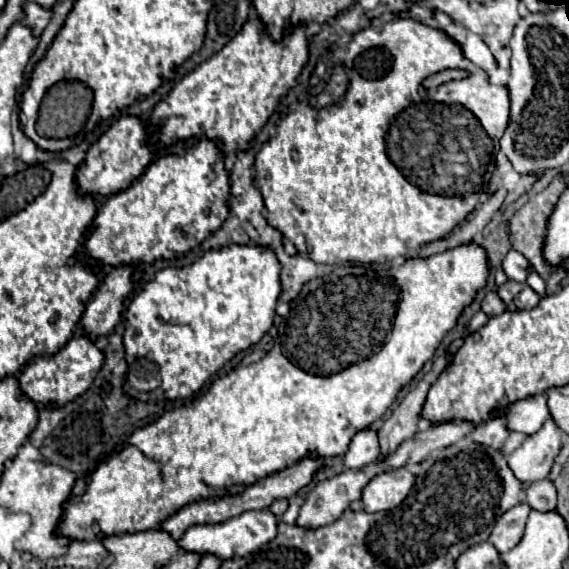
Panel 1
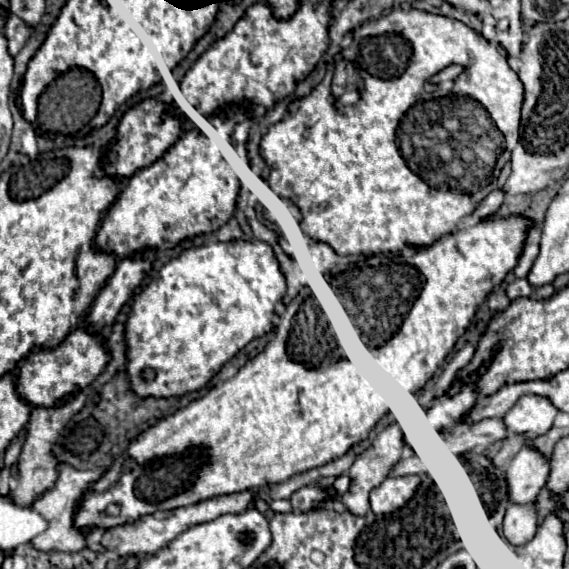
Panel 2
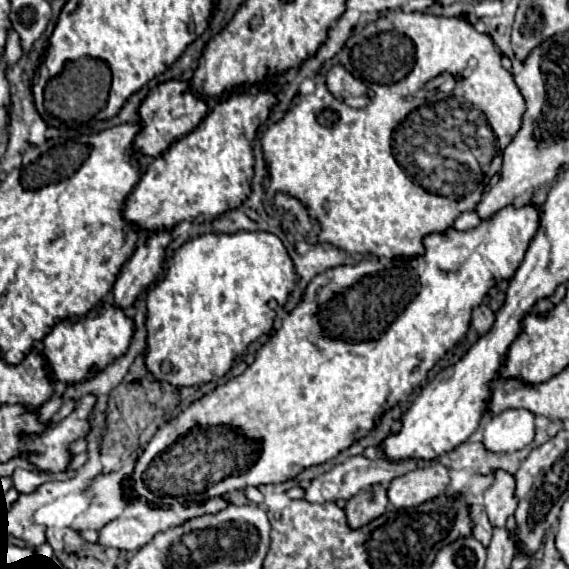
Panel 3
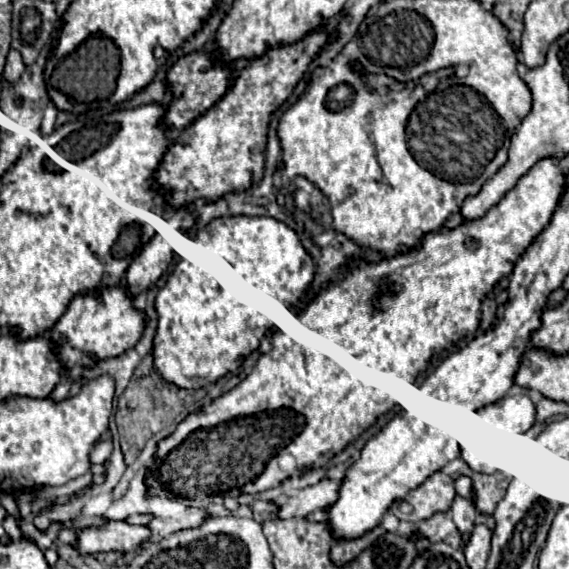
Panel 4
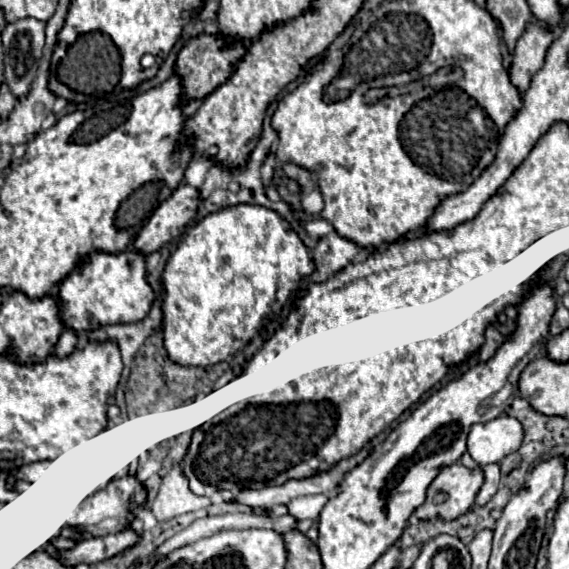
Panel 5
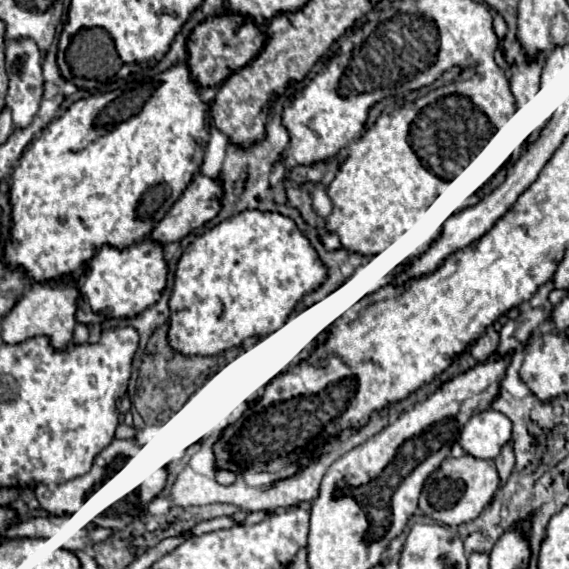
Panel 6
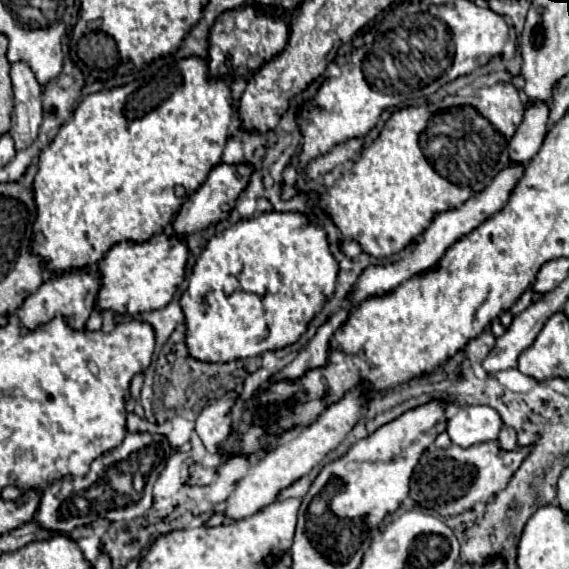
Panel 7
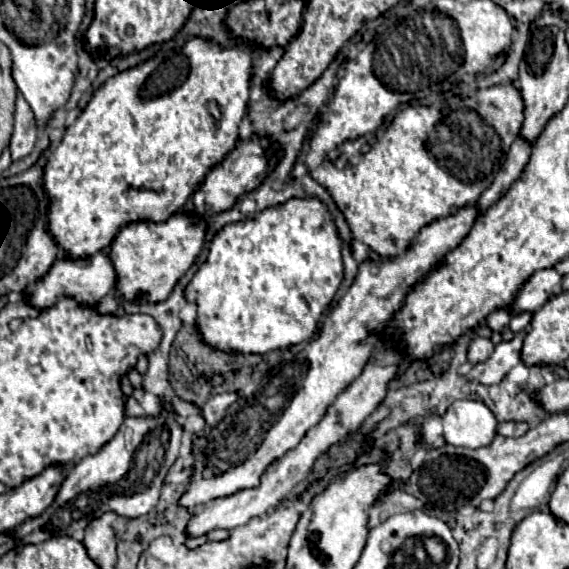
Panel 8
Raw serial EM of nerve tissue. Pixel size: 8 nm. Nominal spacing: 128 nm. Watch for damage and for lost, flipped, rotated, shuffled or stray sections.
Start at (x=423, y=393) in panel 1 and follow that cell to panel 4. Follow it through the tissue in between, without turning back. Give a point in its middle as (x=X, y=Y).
(x=344, y=551)

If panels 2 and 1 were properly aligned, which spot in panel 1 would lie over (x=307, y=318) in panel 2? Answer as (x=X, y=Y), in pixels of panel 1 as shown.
(x=311, y=315)

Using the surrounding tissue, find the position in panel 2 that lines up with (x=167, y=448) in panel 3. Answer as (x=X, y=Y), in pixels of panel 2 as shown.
(x=162, y=451)

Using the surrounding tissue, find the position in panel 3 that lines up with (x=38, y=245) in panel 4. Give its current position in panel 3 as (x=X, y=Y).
(x=39, y=243)

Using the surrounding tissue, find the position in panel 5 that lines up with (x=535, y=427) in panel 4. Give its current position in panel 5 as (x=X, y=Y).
(x=529, y=449)

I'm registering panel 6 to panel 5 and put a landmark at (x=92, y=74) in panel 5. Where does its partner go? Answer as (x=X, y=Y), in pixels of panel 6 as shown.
(x=90, y=73)

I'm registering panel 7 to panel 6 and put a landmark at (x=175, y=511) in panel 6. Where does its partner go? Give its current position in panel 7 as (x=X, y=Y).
(x=166, y=501)

